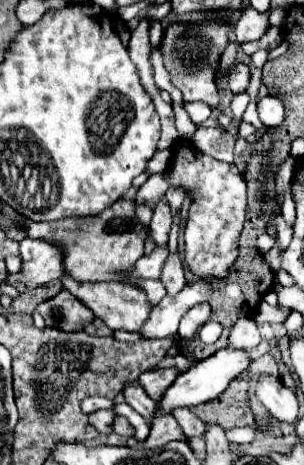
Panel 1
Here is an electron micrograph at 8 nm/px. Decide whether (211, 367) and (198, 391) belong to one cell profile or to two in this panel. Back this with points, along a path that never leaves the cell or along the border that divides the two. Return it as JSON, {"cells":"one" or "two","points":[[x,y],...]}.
{"cells":"one","points":[[208,379]]}

